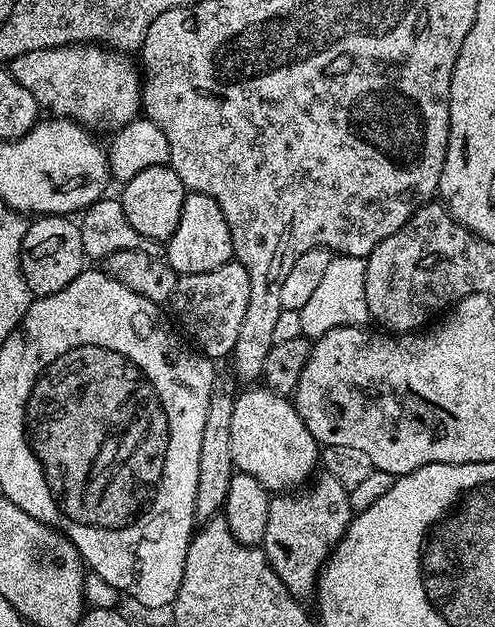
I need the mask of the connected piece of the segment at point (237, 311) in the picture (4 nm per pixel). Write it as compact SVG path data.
M232 260L209 272L181 274L169 306L175 309L174 321L183 325L182 333L194 343L199 353L212 360L226 359L235 351L241 323L249 309L249 272Z

